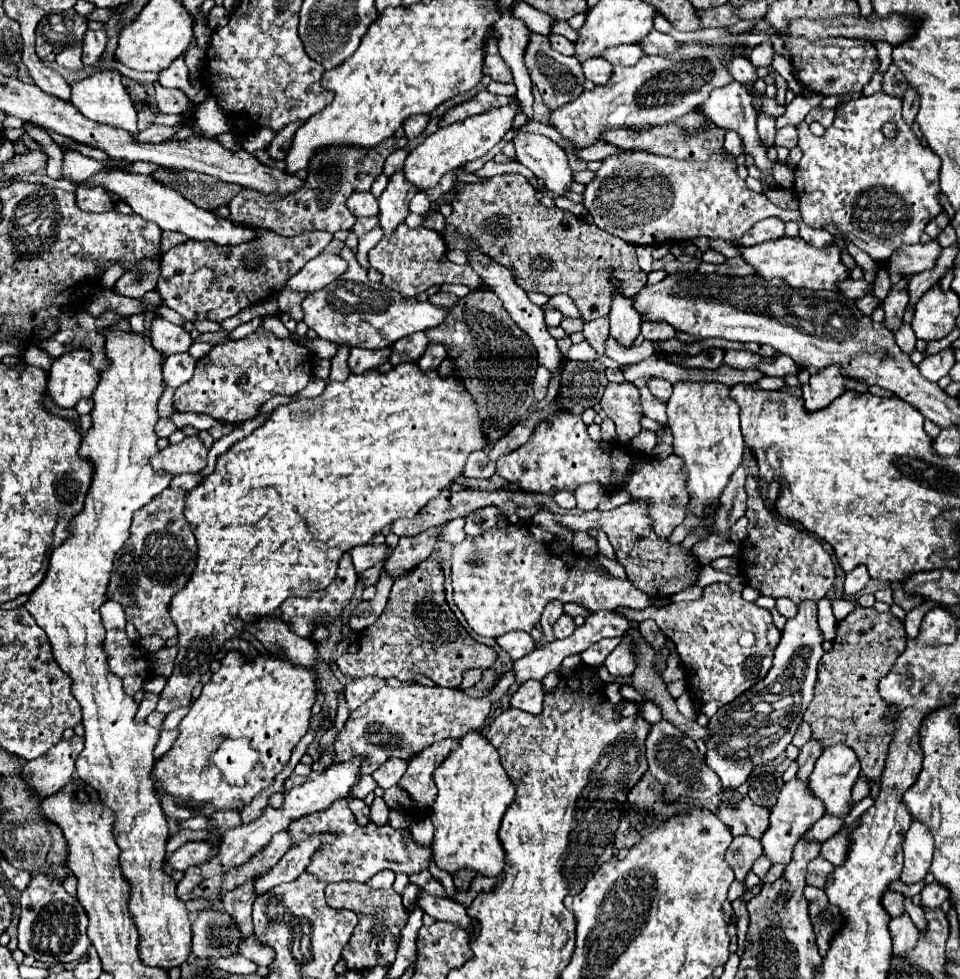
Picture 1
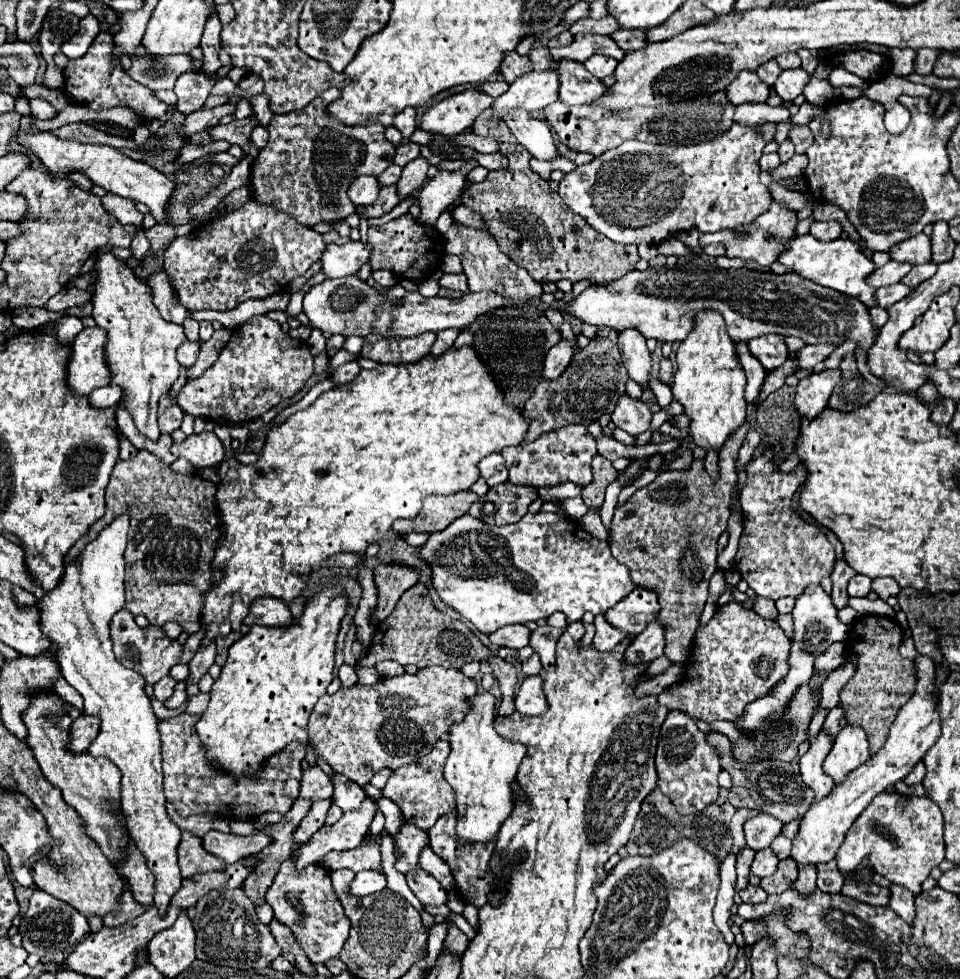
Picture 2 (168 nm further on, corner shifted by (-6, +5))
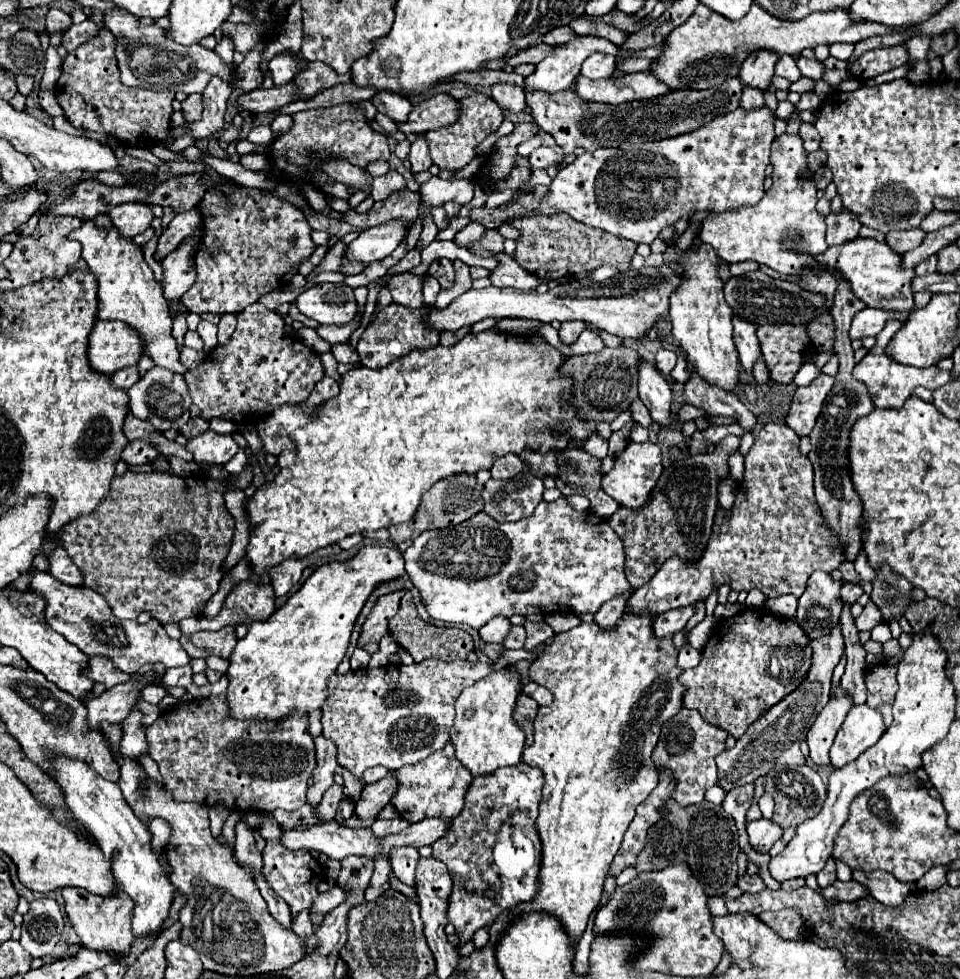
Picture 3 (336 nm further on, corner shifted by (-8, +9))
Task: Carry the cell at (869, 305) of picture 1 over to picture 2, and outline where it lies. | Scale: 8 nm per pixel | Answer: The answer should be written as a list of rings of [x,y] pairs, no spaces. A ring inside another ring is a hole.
[[[893,284],[893,286],[887,286],[887,288],[879,288],[875,292],[875,300],[877,300],[877,306],[889,308],[891,304],[899,302],[907,294],[911,294],[911,288],[909,286],[905,286],[905,284]]]

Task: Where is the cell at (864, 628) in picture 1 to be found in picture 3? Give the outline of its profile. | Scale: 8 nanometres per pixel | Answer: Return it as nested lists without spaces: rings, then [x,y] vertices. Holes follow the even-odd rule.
[[[879,664],[879,666],[871,668],[865,676],[869,698],[875,698],[875,700],[867,700],[867,704],[883,714],[887,726],[891,726],[891,720],[893,720],[891,718],[891,706],[893,706],[893,700],[897,694],[895,674],[897,674],[895,666],[889,668],[889,666]]]

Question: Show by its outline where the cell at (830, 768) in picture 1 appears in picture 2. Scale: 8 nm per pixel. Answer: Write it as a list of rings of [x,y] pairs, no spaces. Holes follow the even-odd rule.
[[[845,726],[827,754],[823,768],[833,778],[835,784],[841,784],[849,772],[859,768],[869,760],[869,742],[865,730],[859,726]]]

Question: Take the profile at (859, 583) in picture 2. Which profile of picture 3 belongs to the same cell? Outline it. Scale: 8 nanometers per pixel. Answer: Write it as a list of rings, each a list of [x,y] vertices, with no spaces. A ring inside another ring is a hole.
[[[843,584],[843,588],[841,588],[841,600],[847,604],[855,604],[861,594],[863,594],[863,590],[857,584]]]

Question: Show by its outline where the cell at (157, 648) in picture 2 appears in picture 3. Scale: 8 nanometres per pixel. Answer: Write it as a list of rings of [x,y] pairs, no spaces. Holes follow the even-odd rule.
[[[33,570],[33,590],[35,594],[47,598],[45,618],[49,626],[63,634],[71,644],[77,644],[87,654],[99,654],[111,658],[115,668],[127,674],[135,674],[143,664],[161,662],[167,668],[171,666],[185,666],[189,664],[187,652],[181,648],[177,640],[171,640],[165,628],[157,620],[149,620],[147,624],[139,624],[137,620],[119,620],[113,616],[109,604],[91,588],[69,586],[55,580],[51,574]]]

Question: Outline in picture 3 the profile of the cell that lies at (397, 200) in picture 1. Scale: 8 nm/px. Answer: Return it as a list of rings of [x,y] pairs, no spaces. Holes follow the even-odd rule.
[[[421,134],[415,142],[411,142],[411,152],[409,152],[409,162],[411,162],[411,172],[423,172],[431,168],[431,156],[429,156],[429,144],[425,136]]]

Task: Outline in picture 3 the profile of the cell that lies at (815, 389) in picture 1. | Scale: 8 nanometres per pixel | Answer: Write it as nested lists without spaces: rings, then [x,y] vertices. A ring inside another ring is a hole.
[[[821,374],[815,378],[809,386],[797,388],[789,414],[785,418],[787,426],[795,430],[797,436],[807,436],[811,428],[815,426],[815,420],[823,408],[823,400],[827,398],[827,392],[833,388],[833,378]]]

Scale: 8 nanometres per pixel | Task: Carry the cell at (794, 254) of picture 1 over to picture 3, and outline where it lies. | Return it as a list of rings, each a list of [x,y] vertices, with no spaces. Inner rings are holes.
[[[855,238],[839,246],[827,248],[819,262],[827,264],[829,268],[841,270],[859,300],[867,306],[881,308],[881,310],[913,310],[913,288],[911,280],[915,278],[913,268],[903,268],[903,256],[889,248],[885,242],[877,242],[873,238]]]

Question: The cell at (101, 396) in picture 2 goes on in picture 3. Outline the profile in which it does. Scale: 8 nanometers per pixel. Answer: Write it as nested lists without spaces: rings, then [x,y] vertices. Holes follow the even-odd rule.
[[[131,366],[131,368],[123,368],[119,372],[115,372],[115,376],[111,376],[113,386],[121,388],[121,390],[129,390],[137,380],[139,380],[139,368]]]

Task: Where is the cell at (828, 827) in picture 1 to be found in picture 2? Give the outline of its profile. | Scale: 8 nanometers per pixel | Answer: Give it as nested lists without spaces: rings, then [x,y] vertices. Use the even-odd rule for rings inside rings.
[[[919,654],[915,658],[915,668],[917,668],[917,688],[915,688],[911,700],[901,706],[885,746],[873,758],[869,758],[861,768],[853,770],[843,780],[843,784],[835,786],[833,792],[825,800],[813,804],[813,808],[809,808],[809,812],[801,820],[801,828],[799,828],[797,838],[793,840],[793,850],[791,850],[791,858],[797,864],[821,864],[821,862],[833,860],[847,830],[857,820],[857,816],[867,808],[867,804],[877,794],[885,792],[895,782],[903,780],[903,776],[907,776],[911,772],[911,768],[925,756],[925,752],[939,738],[941,716],[937,712],[937,704],[933,702],[935,664],[929,656]]]

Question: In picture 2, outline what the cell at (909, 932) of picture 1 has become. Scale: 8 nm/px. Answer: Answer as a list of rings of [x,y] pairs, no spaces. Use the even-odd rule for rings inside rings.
[[[891,884],[891,908],[907,922],[907,924],[913,924],[915,922],[915,898],[909,890],[901,888],[901,886],[895,886]]]

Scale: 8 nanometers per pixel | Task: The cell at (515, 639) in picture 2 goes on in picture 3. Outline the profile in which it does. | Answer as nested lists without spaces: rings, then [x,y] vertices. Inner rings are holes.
[[[495,616],[483,628],[479,628],[479,636],[483,642],[501,642],[505,638],[505,634],[509,632],[509,628],[511,628],[509,618]]]

